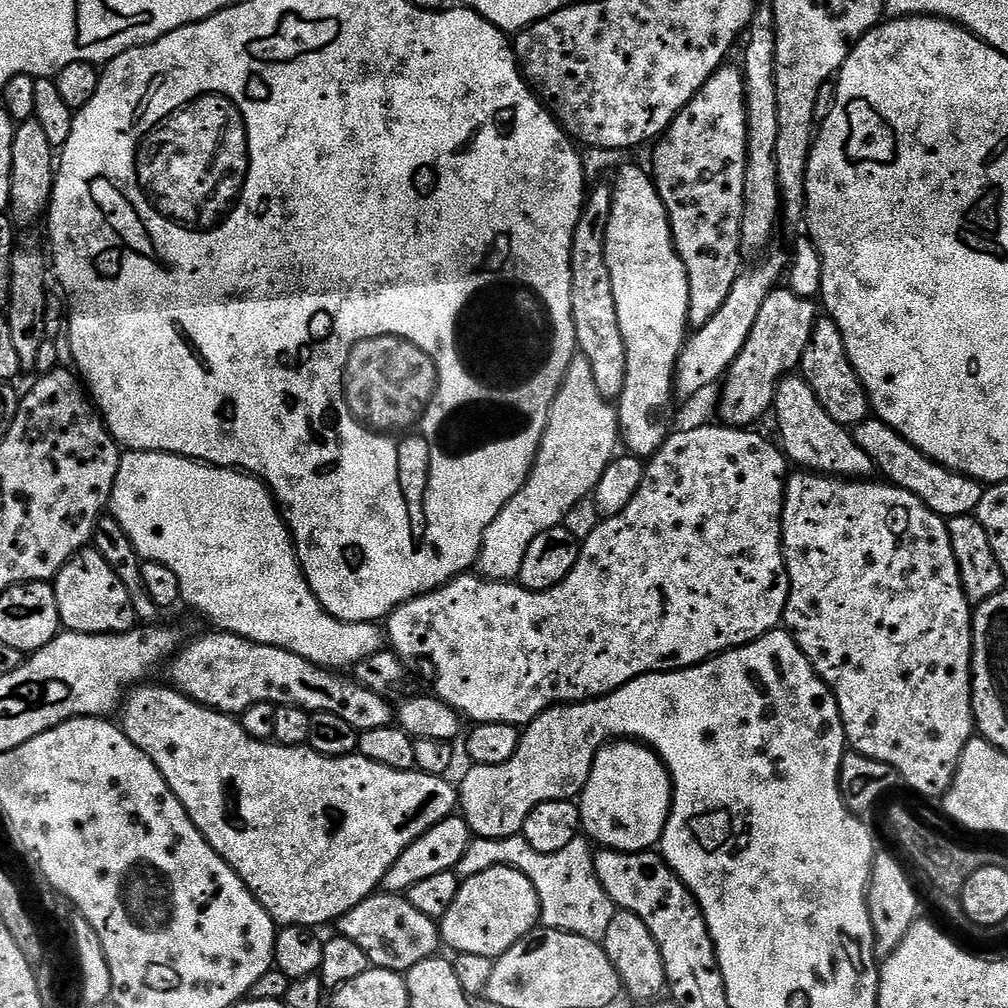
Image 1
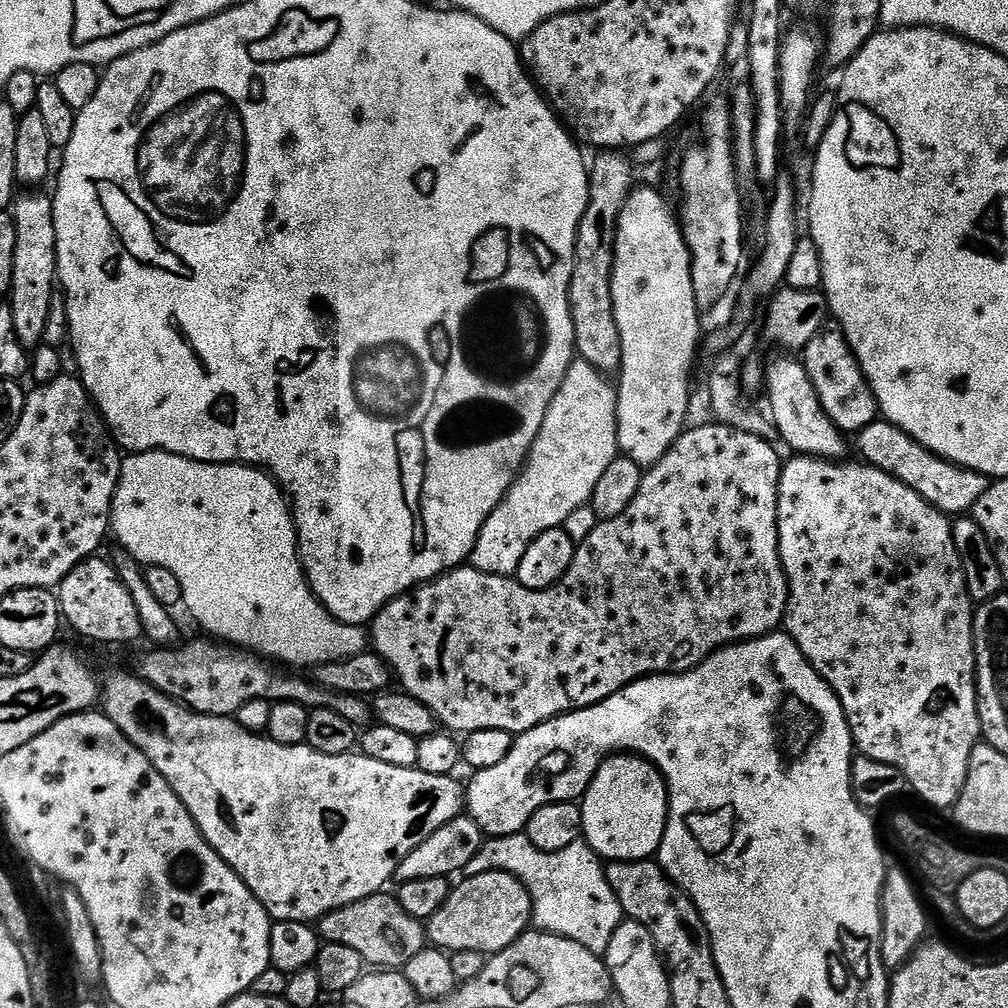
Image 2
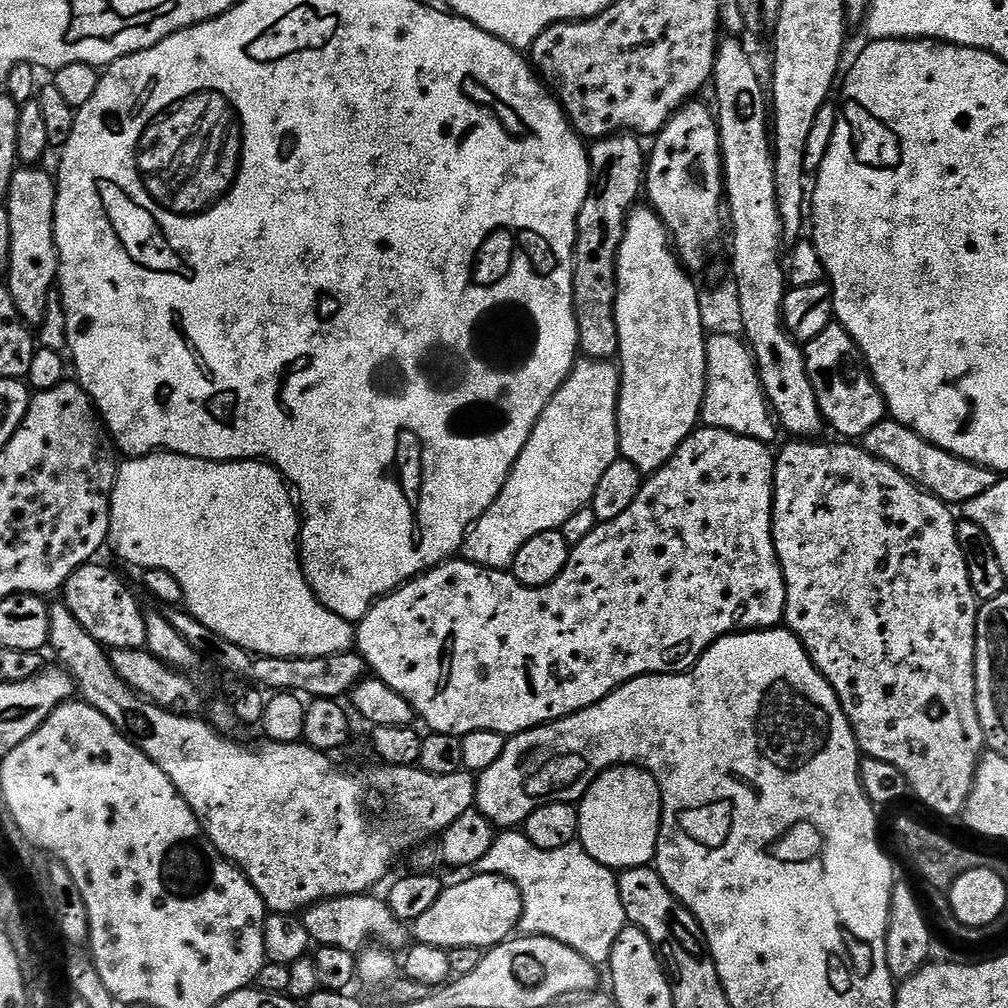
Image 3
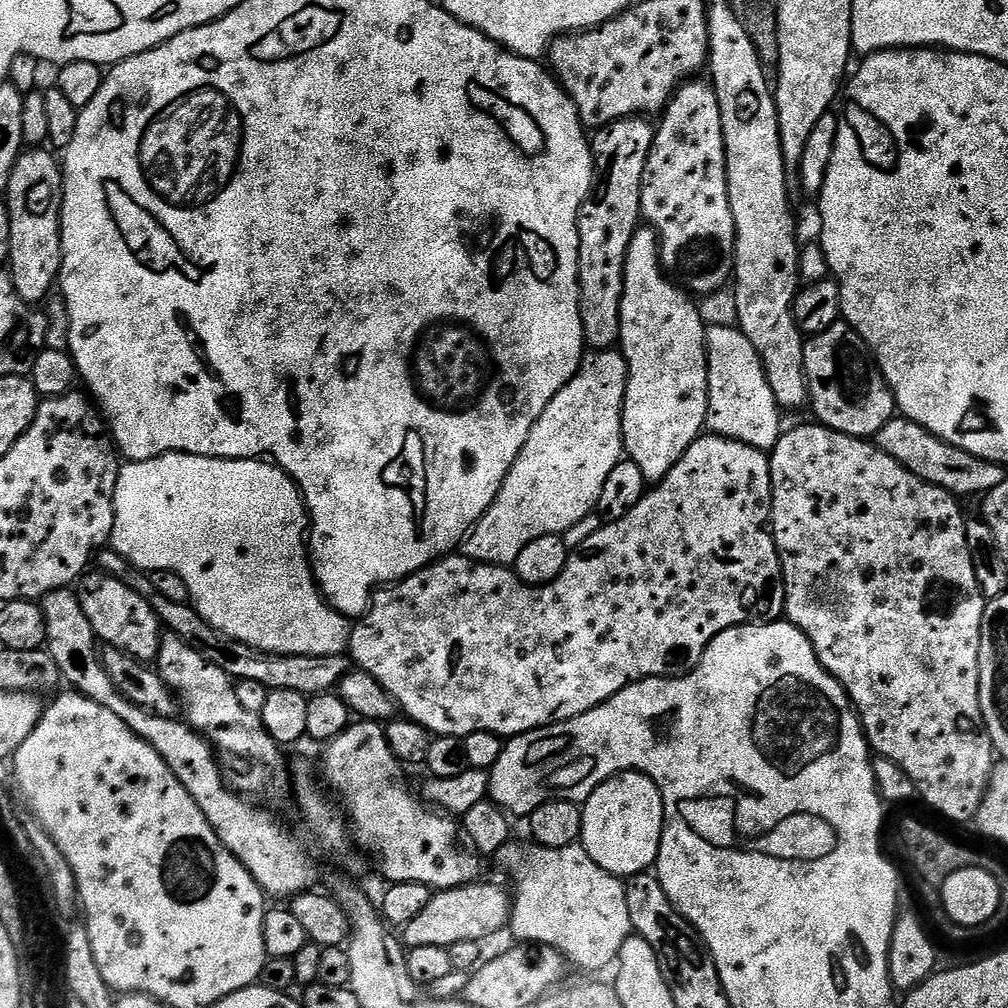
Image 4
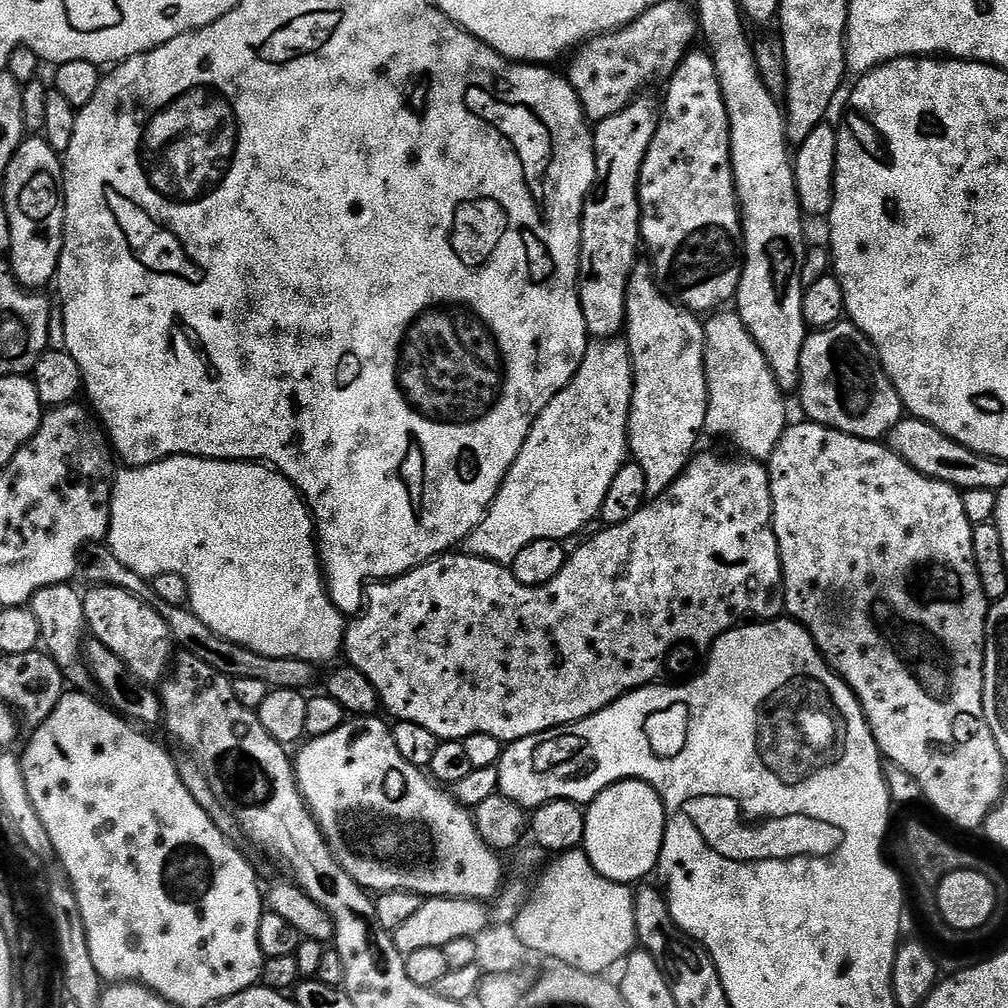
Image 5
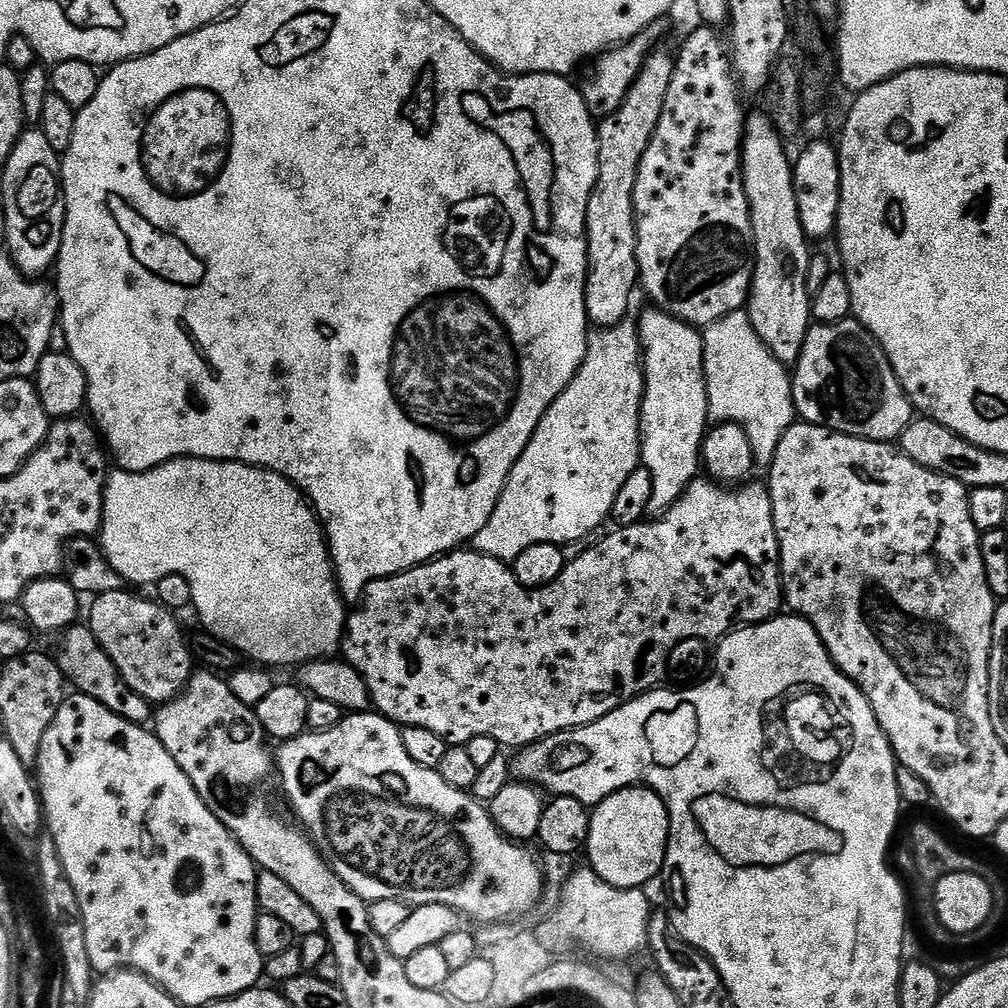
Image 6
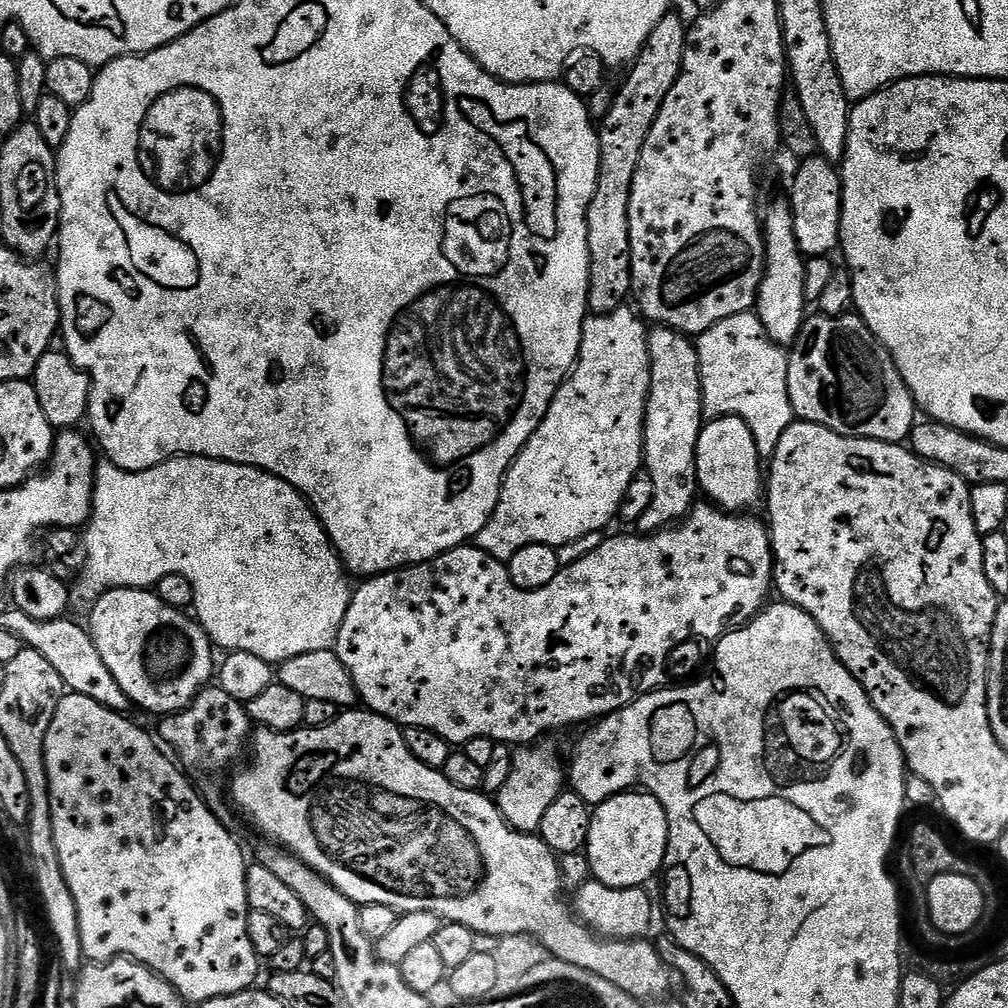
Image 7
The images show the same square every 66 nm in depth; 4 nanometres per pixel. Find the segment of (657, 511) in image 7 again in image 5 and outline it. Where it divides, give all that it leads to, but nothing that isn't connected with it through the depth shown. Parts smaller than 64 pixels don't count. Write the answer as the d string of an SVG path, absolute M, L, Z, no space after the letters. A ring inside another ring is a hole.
M637 263L632 269L632 277L628 280L628 297L626 298L626 343L628 353L632 356L632 408L628 411L628 451L631 459L638 466L642 466L642 474L646 474L646 490L648 496L655 498L660 496L668 487L684 474L684 467L692 459L697 451L696 443L704 432L704 423L708 413L708 379L704 369L704 326L701 317L695 312L689 312L680 304L664 295L656 285L651 267L647 263Z

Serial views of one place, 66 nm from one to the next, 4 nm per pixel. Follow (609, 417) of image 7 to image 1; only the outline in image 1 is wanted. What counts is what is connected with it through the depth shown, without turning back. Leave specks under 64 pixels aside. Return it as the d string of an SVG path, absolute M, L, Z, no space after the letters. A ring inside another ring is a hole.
M577 354L570 362L560 392L550 406L548 425L540 439L540 449L536 452L536 460L532 464L532 472L528 480L518 490L518 494L514 494L514 498L510 498L510 502L502 506L498 518L494 518L490 526L486 526L480 553L474 565L475 571L483 579L512 582L519 577L522 558L526 558L526 550L533 538L542 534L542 530L561 527L565 523L564 519L567 518L568 511L575 504L580 504L583 500L585 503L591 497L592 491L596 489L598 478L602 478L602 470L606 470L608 463L617 455L616 444L618 448L619 434L620 422L617 409L608 400L602 398L602 394L598 394L598 386L594 383L594 372L590 370L590 362L586 362L583 356Z

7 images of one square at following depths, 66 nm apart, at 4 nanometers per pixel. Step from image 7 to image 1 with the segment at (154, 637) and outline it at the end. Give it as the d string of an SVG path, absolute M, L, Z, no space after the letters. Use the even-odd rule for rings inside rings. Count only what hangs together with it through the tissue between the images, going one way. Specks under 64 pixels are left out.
M95 547L83 548L71 556L62 566L60 573L56 575L55 580L51 581L51 585L58 600L60 623L69 632L106 634L107 632L129 632L131 628L137 627L136 611L122 578L118 578L118 574L114 574L110 566L106 566L106 558L102 558L102 554L98 554Z

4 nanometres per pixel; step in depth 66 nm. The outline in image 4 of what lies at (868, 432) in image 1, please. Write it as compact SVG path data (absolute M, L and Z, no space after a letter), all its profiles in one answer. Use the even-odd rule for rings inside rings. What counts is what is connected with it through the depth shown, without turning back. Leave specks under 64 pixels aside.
M899 414L893 416L890 422L886 422L886 426L882 426L882 430L876 432L874 443L887 456L894 458L894 462L910 470L910 474L922 478L922 482L938 486L957 498L983 497L993 492L1006 478L1005 465L996 464L992 460L983 460L958 446L948 444L930 434L930 430L918 426L918 422L907 420Z

